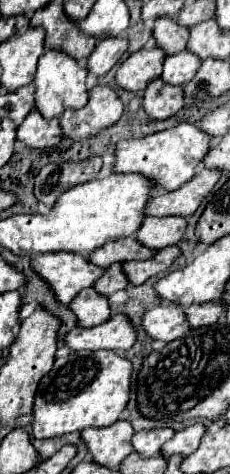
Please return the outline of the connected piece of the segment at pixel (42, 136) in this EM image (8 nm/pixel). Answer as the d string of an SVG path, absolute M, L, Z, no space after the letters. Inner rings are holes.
M30 111L22 125L16 129L16 139L22 141L28 149L50 149L62 139L58 119L46 121L38 111Z

